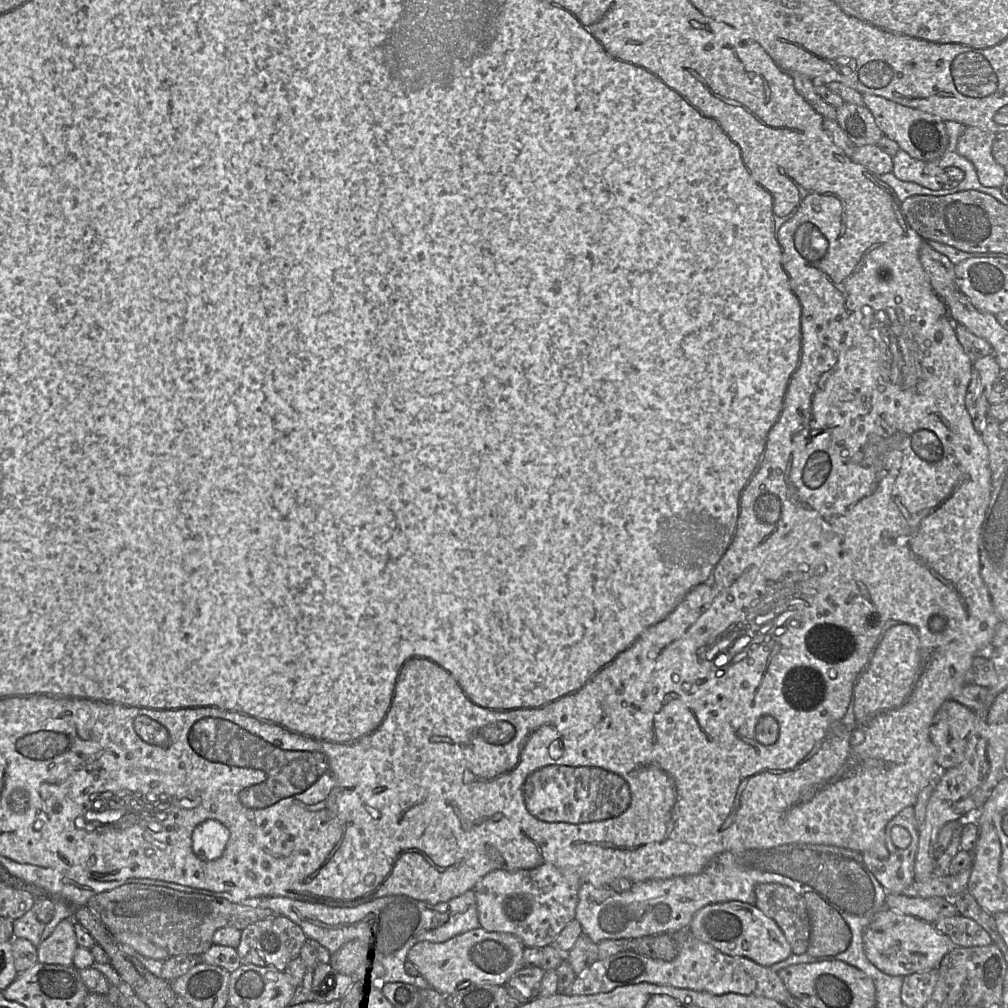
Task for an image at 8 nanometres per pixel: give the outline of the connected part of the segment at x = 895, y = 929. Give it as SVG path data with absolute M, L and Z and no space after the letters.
M890 909L880 911L867 927L863 934L863 946L867 958L879 970L902 977L938 969L943 957L957 947L933 924Z

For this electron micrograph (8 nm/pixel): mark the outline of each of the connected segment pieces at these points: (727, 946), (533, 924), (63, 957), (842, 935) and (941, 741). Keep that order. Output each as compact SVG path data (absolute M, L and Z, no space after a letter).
M741 901L709 904L693 916L688 931L697 939L730 956L743 956L770 967L793 954L791 946L777 923L755 905Z
M545 863L532 869L509 872L493 870L474 887L480 927L489 932L509 933L518 937L525 947L543 948L550 945L563 928L575 918L578 891L582 881L572 870Z
M65 919L37 947L38 962L73 966L78 947L75 921Z
M806 892L803 898L810 920L807 953L813 957L826 957L844 952L852 935L838 911L816 893Z
M954 700L945 701L938 709L930 726L930 738L936 748L936 763L940 770L956 767L963 761L975 721L975 712Z

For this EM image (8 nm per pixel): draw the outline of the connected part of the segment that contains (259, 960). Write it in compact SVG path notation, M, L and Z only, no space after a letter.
M274 915L258 920L243 930L239 944L235 948L241 964L255 964L258 966L273 966L284 971L287 964L298 957L307 936L302 928L282 915Z

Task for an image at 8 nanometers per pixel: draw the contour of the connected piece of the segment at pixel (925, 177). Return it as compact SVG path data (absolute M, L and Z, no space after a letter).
M945 121L946 132L949 137L949 145L945 153L938 159L931 161L923 161L911 157L907 152L902 149L899 149L897 154L893 157L893 170L892 173L902 181L915 182L919 185L932 189L932 190L941 190L943 189L943 184L949 179L945 174L945 169L947 167L958 167L964 172L964 178L959 184L951 189L947 189L949 192L965 191L965 190L978 190L985 194L988 194L994 197L996 200L1006 202L1007 198L1002 194L1000 188L997 187L986 187L983 186L977 176L975 166L965 157L961 156L957 152L957 144L960 136L963 134L966 126L957 121Z

